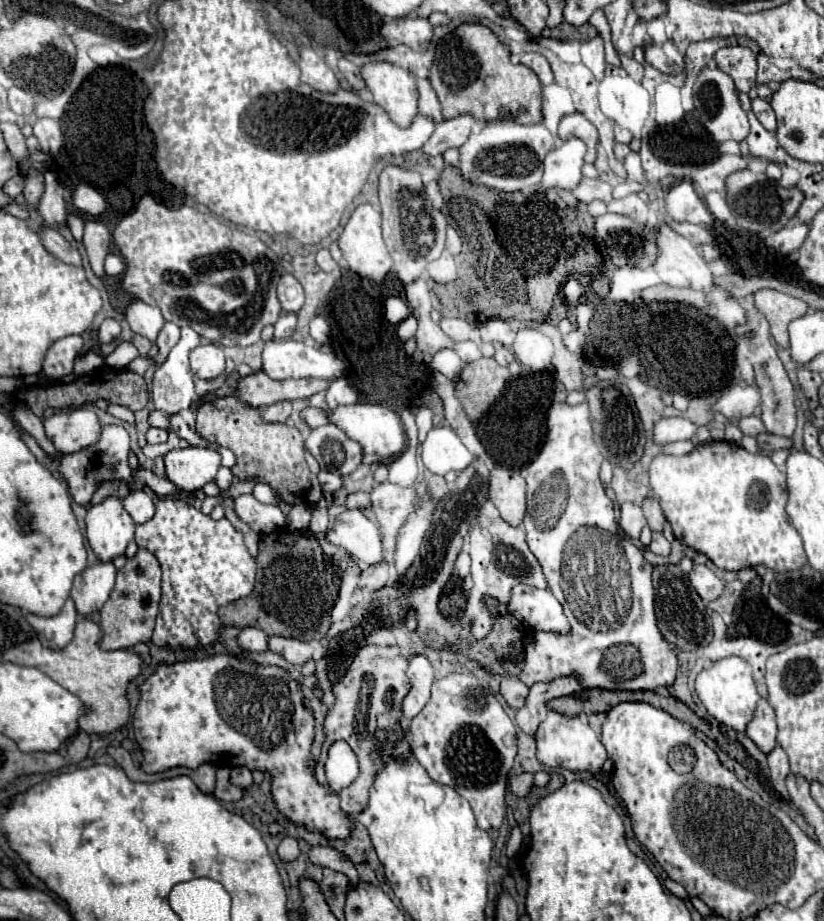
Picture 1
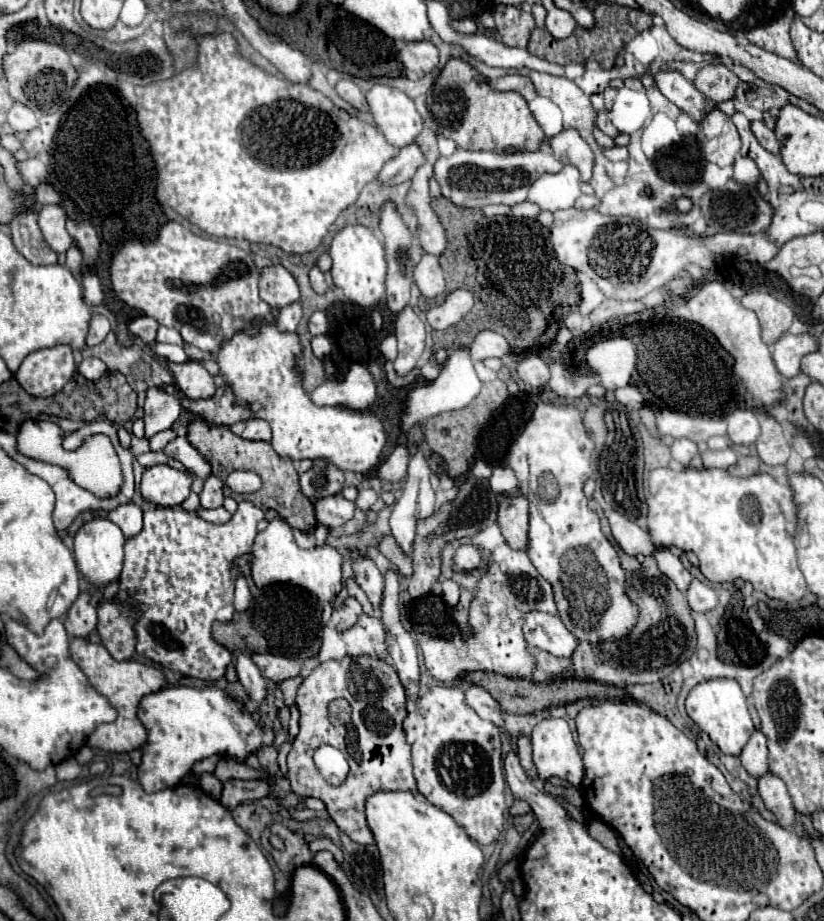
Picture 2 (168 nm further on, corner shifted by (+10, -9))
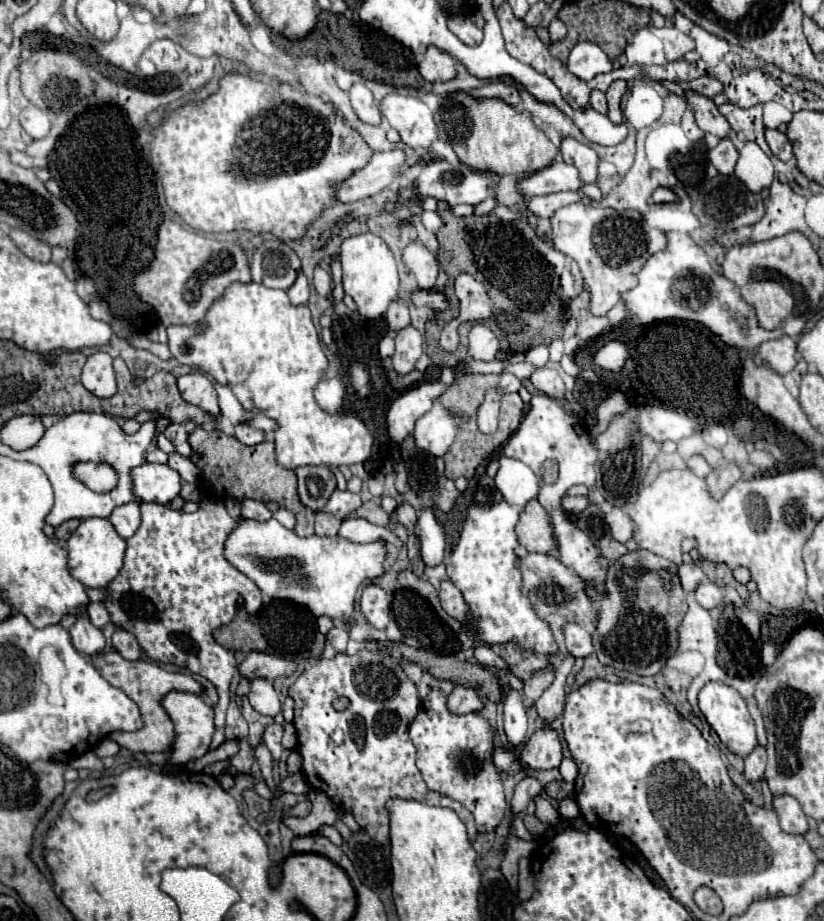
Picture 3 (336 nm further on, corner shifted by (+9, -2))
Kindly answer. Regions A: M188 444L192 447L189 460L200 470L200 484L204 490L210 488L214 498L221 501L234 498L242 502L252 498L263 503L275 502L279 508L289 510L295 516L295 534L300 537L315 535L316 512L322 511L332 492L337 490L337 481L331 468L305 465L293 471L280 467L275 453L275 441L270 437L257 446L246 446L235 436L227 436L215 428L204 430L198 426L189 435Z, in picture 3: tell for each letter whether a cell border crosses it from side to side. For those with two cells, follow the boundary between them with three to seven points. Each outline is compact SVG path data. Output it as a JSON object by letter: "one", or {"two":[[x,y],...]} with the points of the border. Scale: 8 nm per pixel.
{"A":{"two":[[295,471],[296,492],[299,500],[315,512]]}}

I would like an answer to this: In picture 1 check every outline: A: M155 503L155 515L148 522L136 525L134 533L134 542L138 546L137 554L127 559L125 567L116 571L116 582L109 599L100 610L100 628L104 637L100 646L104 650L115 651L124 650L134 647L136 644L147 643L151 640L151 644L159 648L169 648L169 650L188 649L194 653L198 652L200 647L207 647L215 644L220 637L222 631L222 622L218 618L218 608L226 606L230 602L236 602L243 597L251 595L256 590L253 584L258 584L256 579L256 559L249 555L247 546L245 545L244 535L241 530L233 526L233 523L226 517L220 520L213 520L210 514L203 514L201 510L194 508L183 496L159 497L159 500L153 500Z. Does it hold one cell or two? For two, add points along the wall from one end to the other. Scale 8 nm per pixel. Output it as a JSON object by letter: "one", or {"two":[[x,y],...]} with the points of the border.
{"A":{"two":[[138,547],[146,549],[156,559],[161,571],[161,595],[151,639]]}}

